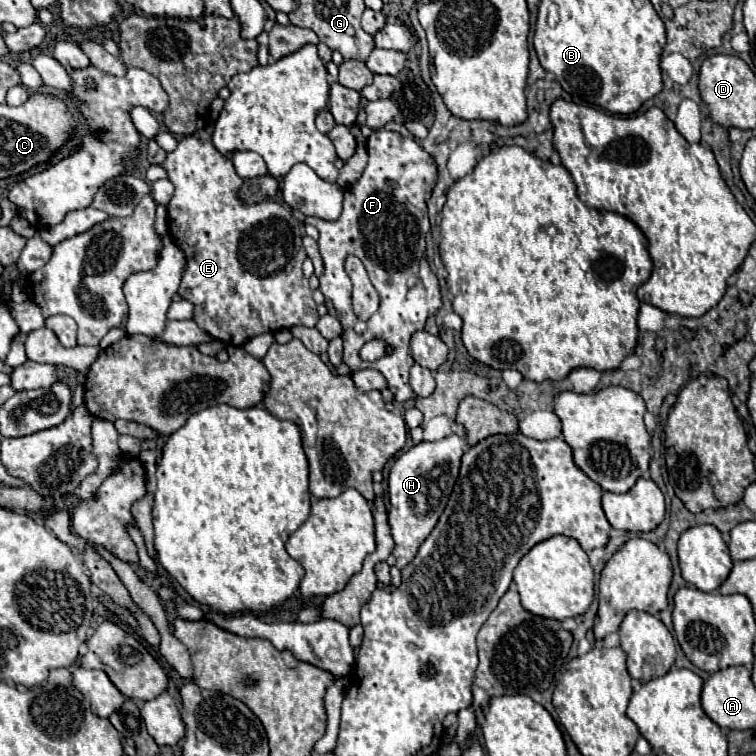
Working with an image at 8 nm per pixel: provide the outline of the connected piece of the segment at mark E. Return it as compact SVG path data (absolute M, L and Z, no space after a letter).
M206 130L184 136L178 148L166 156L162 168L174 184L174 194L168 202L168 232L186 256L186 272L178 294L194 304L194 320L198 326L212 338L232 346L242 346L264 332L290 330L298 324L314 326L320 316L312 300L308 278L302 274L306 252L300 236L300 222L292 216L292 210L272 200L244 204L237 196L243 179L236 174L232 162L214 148Z

